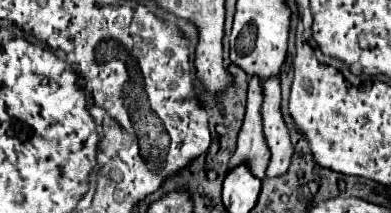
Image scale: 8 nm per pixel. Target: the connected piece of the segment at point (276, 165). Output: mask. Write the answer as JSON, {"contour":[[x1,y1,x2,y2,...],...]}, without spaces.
{"contour":[[275,76,273,80,267,80,263,84,263,104,261,104,265,142,271,152,267,178,285,174,285,168,289,168,289,160,293,156,289,130,283,122,279,104,281,104,281,88,279,88,279,76]]}

